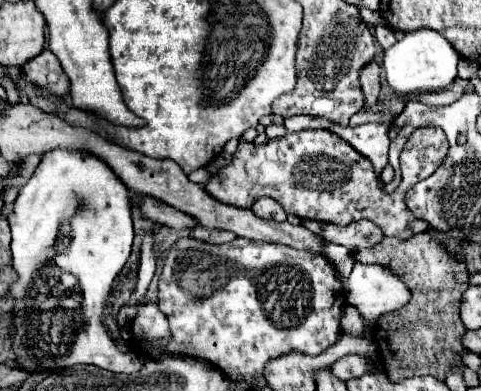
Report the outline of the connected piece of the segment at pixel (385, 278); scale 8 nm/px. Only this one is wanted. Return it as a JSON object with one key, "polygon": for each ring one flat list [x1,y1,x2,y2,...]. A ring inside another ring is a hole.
{"polygon":[[360,262,354,264,354,270,352,274,348,276,348,284,346,284,346,300,350,306,358,308,360,316,368,322,370,328,374,328,374,324,378,322,378,318,382,314,388,314,388,312,394,312,398,308,404,308,408,302,410,302,410,290,406,288,406,284,394,276,388,268,384,266,364,266]]}

